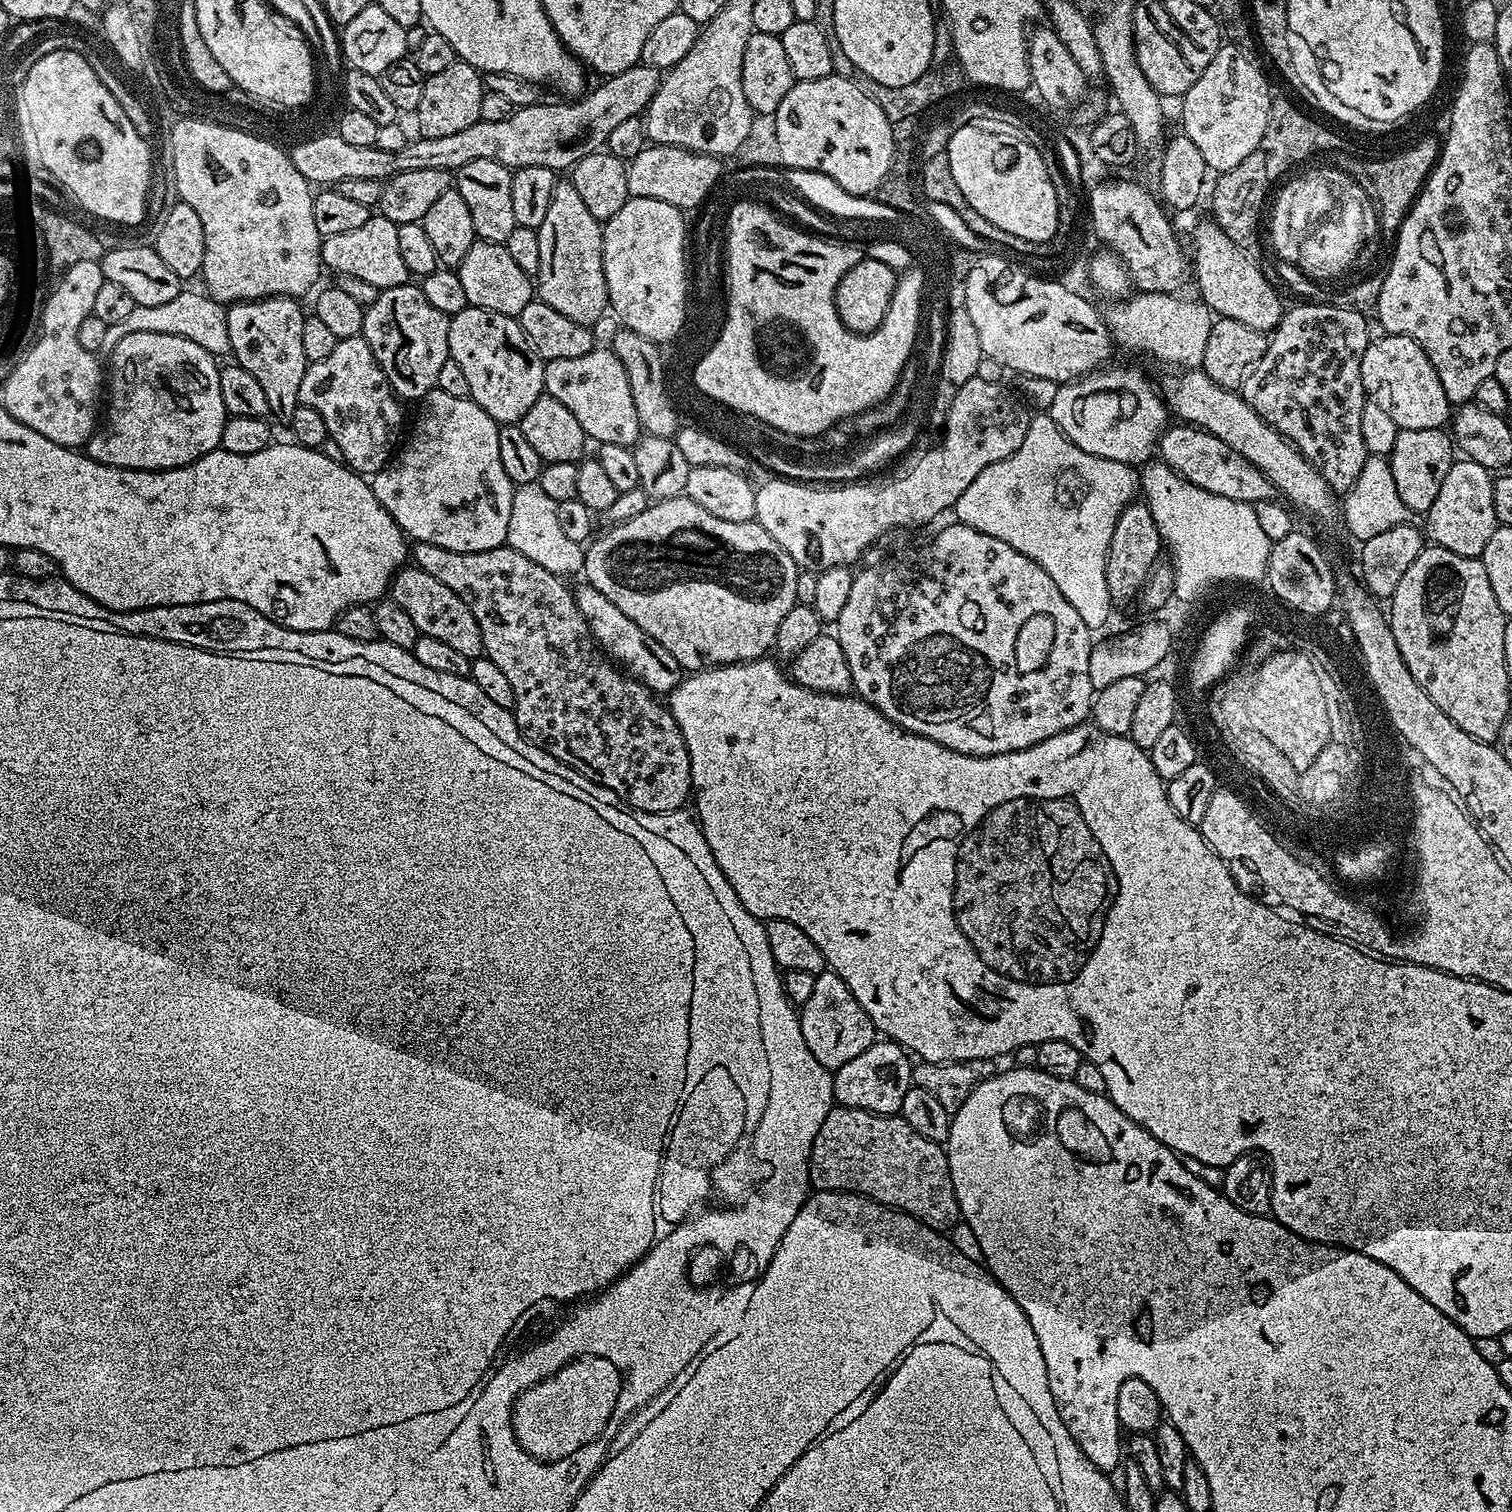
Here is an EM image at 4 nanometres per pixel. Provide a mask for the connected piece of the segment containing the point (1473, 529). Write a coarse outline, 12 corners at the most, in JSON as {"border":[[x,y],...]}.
{"border":[[1453,459],[1422,528],[1483,557],[1498,527],[1493,473]]}

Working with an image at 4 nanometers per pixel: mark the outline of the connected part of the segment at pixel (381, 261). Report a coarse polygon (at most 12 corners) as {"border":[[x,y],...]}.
{"border":[[379,214],[323,237],[325,269],[382,290],[409,283],[398,224]]}

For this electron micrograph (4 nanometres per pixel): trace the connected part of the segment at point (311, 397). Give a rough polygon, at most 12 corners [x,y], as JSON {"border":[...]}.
{"border":[[363,335],[311,361],[298,398],[365,478],[401,443],[405,405]]}

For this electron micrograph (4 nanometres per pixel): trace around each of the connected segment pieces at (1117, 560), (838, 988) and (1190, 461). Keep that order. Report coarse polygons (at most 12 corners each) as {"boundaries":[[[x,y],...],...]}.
{"boundaries":[[[1126,505],[1106,558],[1113,602],[1135,601],[1161,559],[1148,505]],[[831,970],[799,1009],[802,1038],[829,1070],[878,1036]],[[1183,422],[1158,456],[1186,482],[1255,506],[1276,488],[1222,438]]]}

